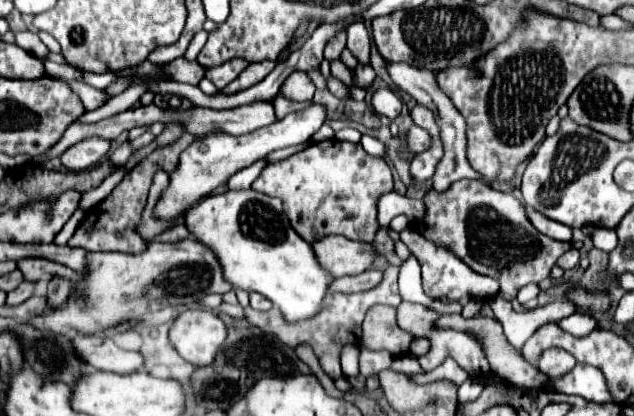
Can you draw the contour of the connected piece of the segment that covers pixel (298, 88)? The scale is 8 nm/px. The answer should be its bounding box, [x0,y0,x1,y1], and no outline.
[279,71,315,103]

